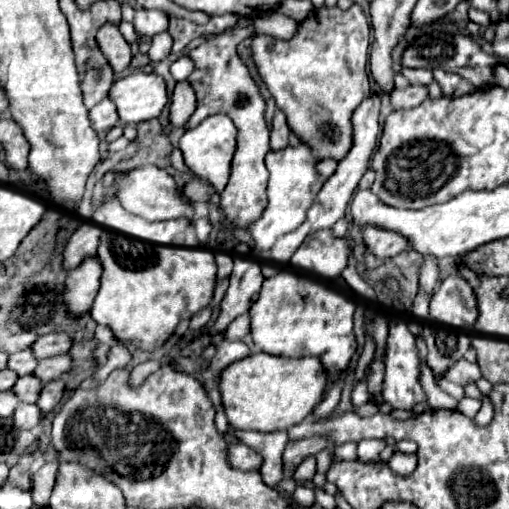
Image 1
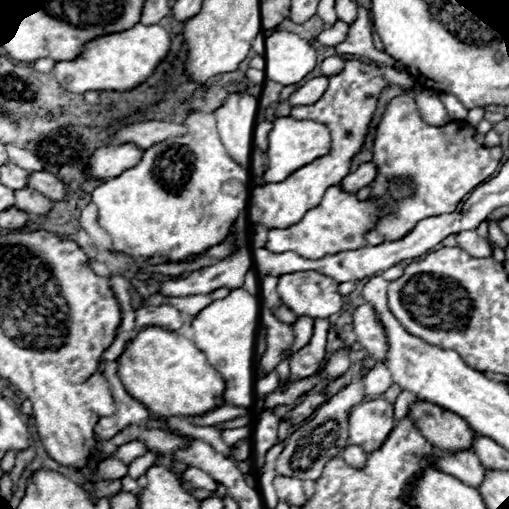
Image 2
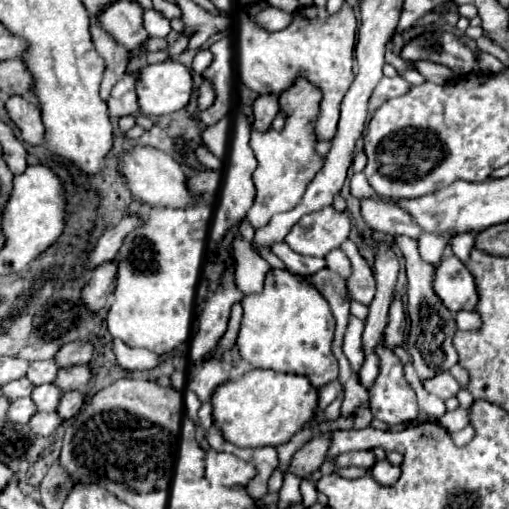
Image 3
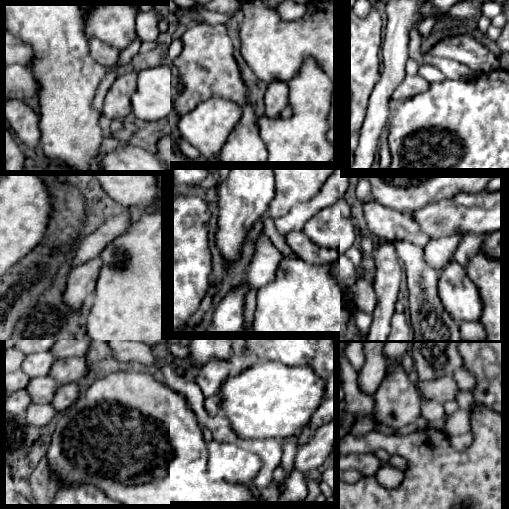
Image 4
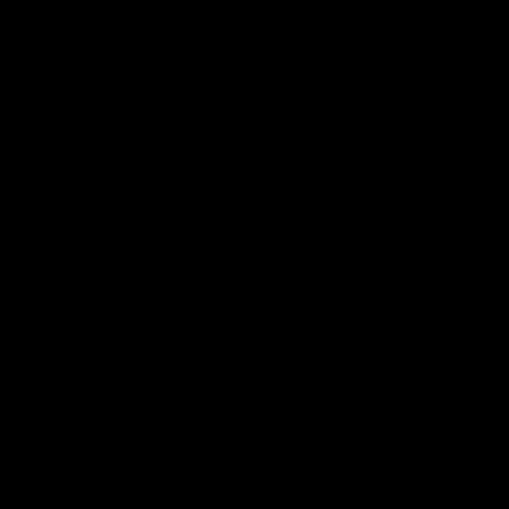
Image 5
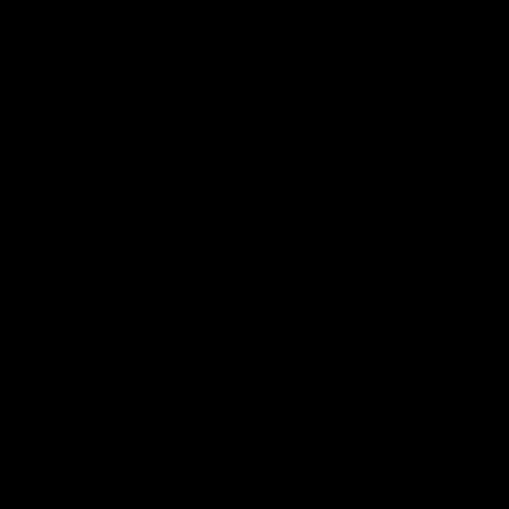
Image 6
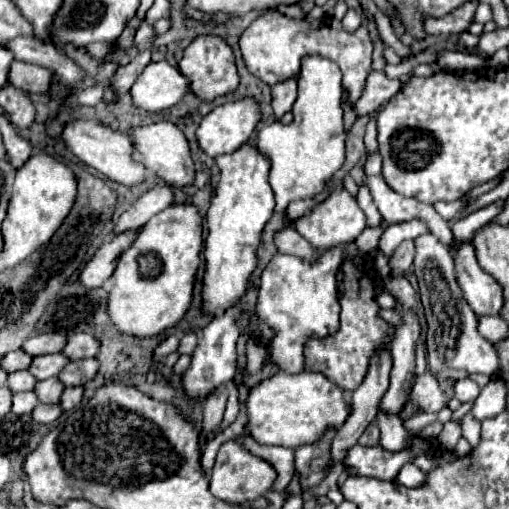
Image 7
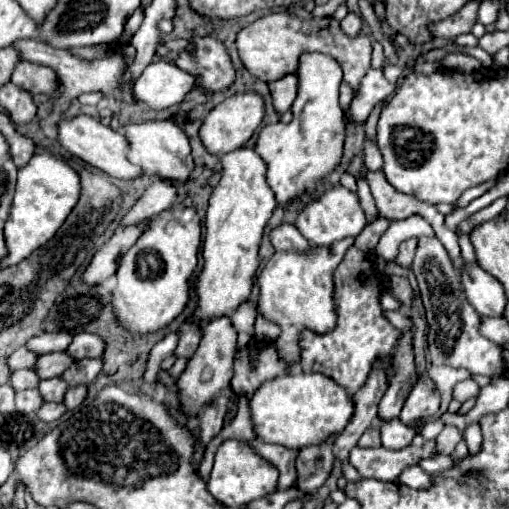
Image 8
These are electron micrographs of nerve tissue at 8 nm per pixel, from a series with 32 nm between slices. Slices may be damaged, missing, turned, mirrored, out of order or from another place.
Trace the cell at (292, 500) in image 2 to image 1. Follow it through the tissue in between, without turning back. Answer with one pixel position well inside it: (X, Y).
(462, 373)

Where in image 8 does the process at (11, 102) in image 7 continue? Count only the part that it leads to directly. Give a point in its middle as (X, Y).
(20, 107)

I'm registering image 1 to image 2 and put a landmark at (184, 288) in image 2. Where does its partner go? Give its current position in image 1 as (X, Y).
(223, 321)

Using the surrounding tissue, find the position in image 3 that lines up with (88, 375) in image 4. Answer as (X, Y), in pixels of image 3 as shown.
(97, 381)

